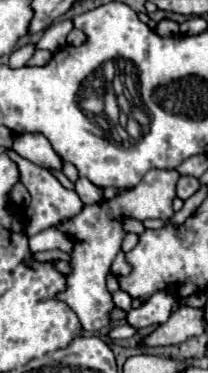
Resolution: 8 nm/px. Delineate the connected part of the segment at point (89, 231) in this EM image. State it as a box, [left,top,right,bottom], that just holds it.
[58,169,180,333]

